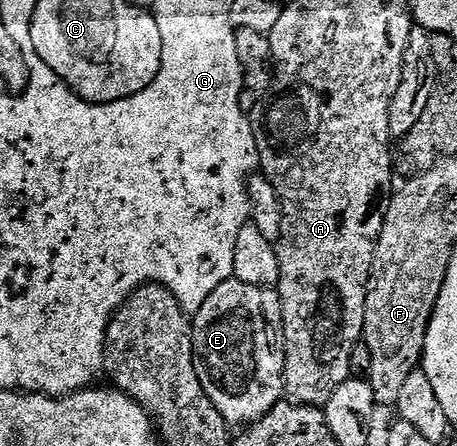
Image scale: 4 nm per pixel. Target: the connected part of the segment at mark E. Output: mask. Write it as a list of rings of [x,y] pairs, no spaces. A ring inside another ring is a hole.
[[[237,278],[219,284],[203,308],[192,315],[193,363],[203,392],[230,427],[245,428],[275,409],[285,394],[285,333],[281,330],[281,298],[276,289],[243,284]]]

